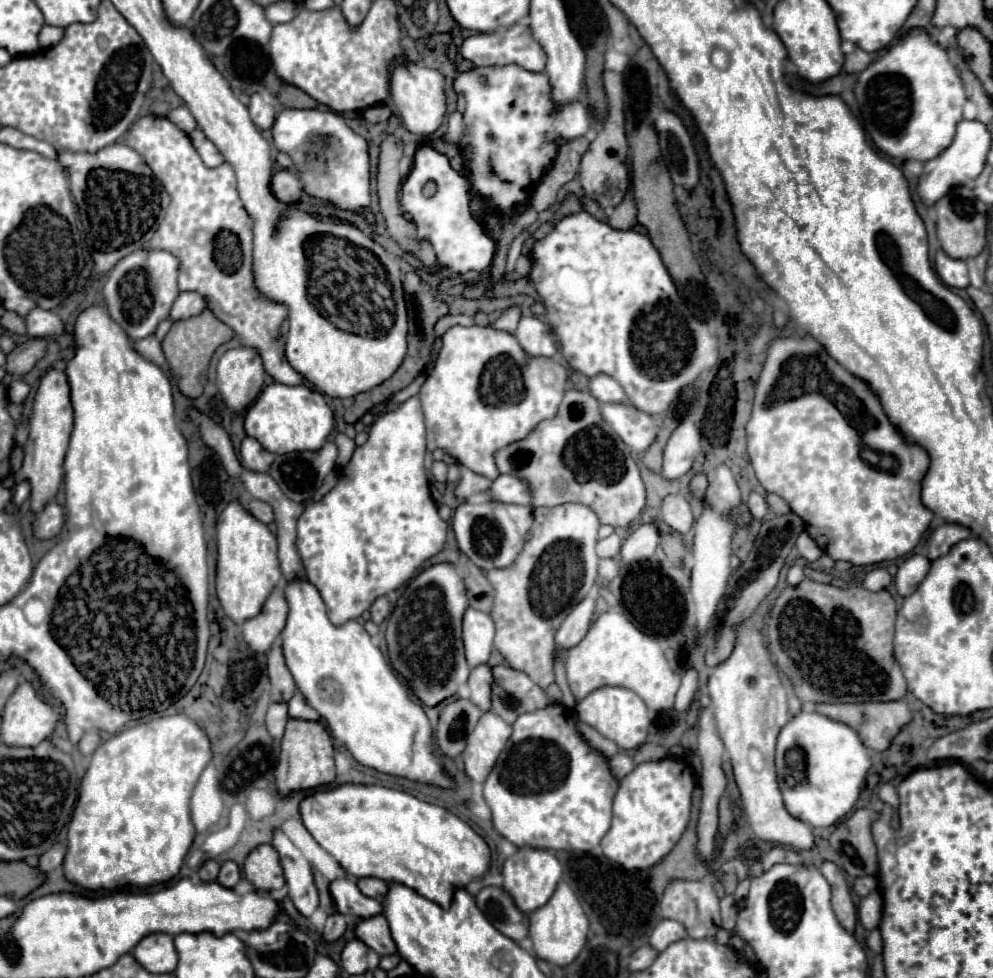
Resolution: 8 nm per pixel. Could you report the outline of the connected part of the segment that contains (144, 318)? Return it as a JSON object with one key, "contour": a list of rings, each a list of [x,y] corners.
{"contour":[[[138,249],[126,255],[108,273],[104,285],[104,299],[110,317],[122,325],[132,341],[152,335],[162,319],[170,315],[170,309],[178,297],[178,257],[162,249]]]}

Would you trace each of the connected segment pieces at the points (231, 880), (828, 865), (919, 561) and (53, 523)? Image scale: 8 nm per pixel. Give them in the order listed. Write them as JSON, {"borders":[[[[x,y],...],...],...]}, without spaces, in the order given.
{"borders":[[[[226,861],[226,863],[220,867],[218,883],[232,889],[238,881],[240,881],[240,869],[238,869],[238,865],[236,865],[234,861]]],[[[824,861],[820,865],[820,871],[832,887],[832,907],[836,911],[838,921],[844,925],[844,929],[848,929],[852,933],[854,925],[856,925],[858,911],[856,911],[856,905],[852,901],[852,889],[850,889],[850,883],[846,879],[846,873],[832,861]]],[[[912,555],[908,557],[900,567],[898,573],[894,577],[896,583],[896,591],[900,597],[908,597],[910,593],[914,593],[914,589],[922,583],[922,579],[926,577],[930,569],[930,561],[924,555]]],[[[58,503],[46,505],[46,509],[36,517],[34,523],[36,537],[40,539],[52,539],[60,535],[62,527],[64,527],[64,507],[60,507]]]]}

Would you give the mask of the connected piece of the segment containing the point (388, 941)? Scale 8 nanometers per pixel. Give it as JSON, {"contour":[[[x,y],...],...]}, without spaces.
{"contour":[[[374,915],[368,919],[360,919],[354,927],[354,935],[368,945],[370,949],[374,949],[378,955],[392,955],[396,953],[396,945],[390,937],[390,929],[388,929],[388,921],[384,919],[384,915]]]}

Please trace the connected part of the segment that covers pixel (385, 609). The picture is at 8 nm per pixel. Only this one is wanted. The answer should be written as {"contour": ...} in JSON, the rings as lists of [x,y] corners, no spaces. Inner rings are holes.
{"contour":[[[378,597],[374,603],[372,603],[372,607],[370,607],[370,615],[372,615],[372,621],[374,623],[382,623],[388,615],[390,615],[390,611],[392,611],[392,605],[390,605],[390,601],[386,599],[386,597]]]}

